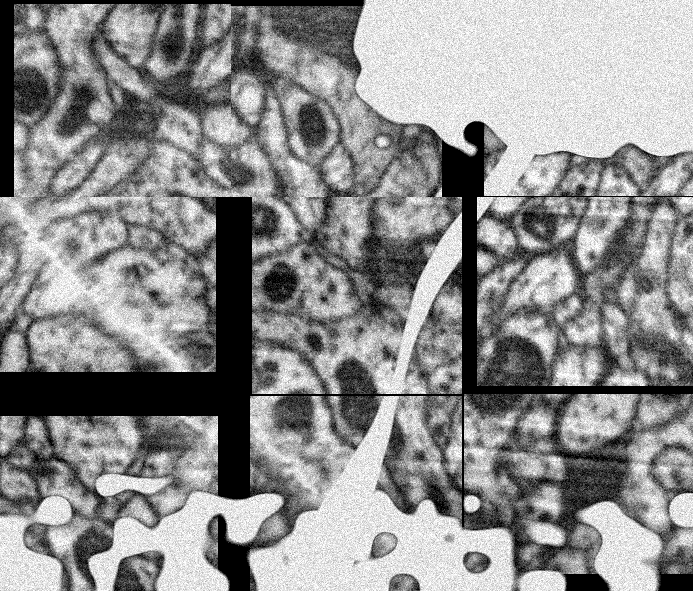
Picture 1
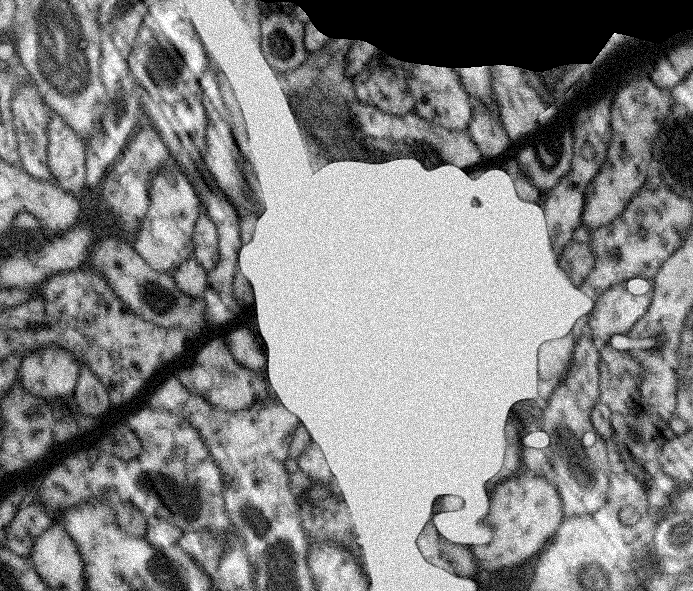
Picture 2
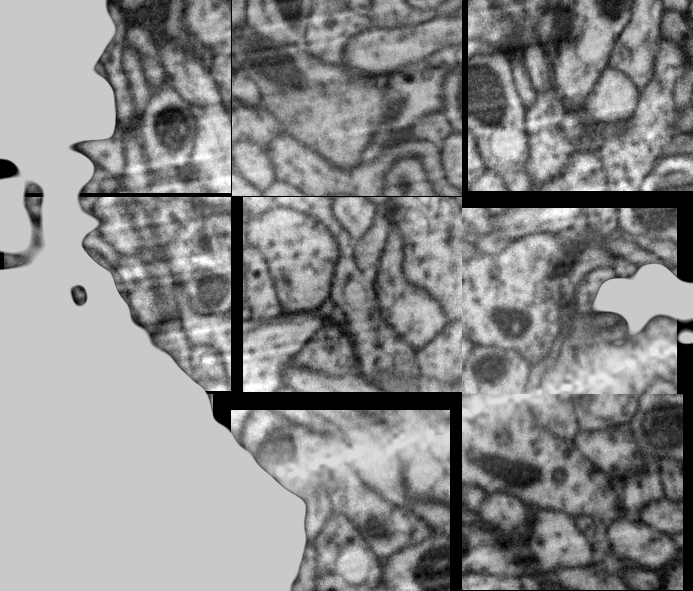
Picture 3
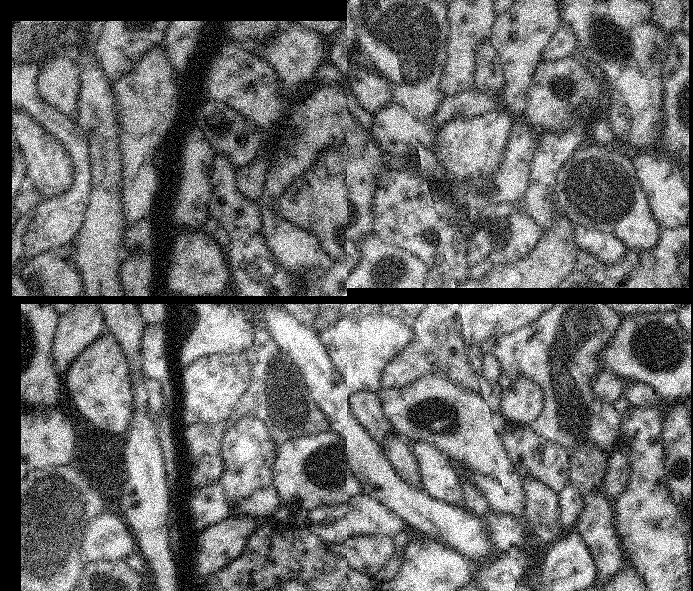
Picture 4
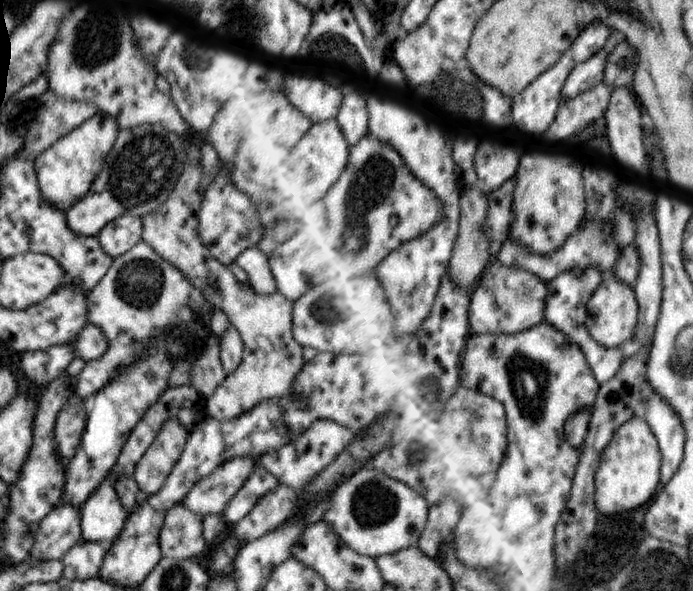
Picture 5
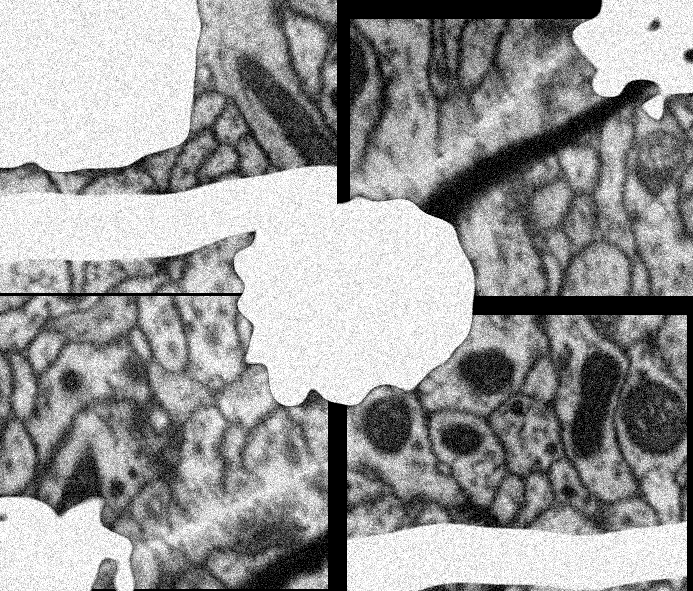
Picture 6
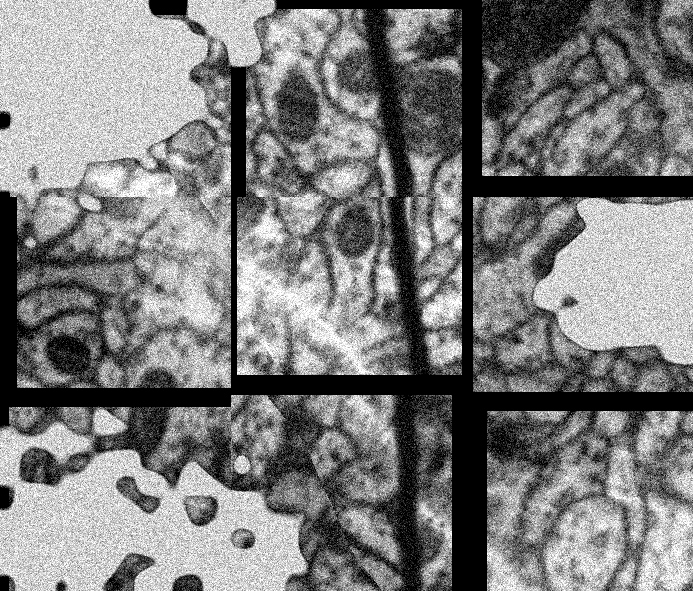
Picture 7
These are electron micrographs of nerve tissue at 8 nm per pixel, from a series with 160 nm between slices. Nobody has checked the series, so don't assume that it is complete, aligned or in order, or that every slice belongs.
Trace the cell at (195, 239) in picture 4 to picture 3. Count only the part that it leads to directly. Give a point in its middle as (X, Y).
(330, 352)

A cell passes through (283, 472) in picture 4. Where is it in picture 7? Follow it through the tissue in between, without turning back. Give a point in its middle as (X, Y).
(370, 528)

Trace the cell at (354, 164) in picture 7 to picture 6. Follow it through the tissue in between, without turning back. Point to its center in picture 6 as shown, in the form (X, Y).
(633, 517)

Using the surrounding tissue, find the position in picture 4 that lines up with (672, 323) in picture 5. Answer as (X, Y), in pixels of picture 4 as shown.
(73, 262)

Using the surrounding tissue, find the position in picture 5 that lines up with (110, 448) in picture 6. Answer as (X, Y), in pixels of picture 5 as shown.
(172, 327)

